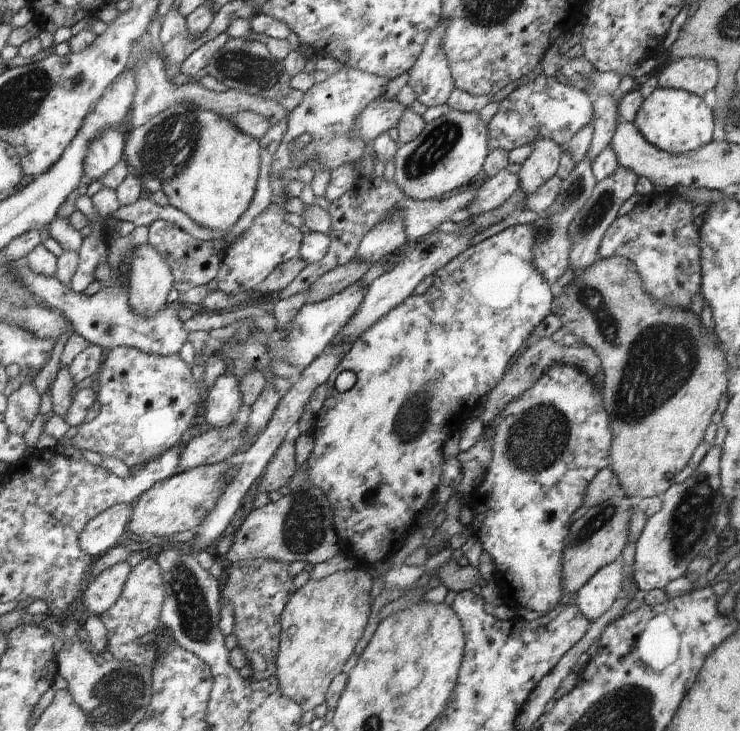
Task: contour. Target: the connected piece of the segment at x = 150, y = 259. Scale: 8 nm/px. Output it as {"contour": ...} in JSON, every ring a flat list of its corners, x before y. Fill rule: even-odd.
{"contour":[[143,244,133,252,129,286,131,302,141,316,165,310,175,282,173,268,153,244]]}

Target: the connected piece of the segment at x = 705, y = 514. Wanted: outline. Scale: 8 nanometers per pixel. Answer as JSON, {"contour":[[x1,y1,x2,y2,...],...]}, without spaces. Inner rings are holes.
{"contour":[[711,446,693,474,681,484,669,486,661,498,661,510,647,518,639,538,635,540,635,564,633,564,633,582,637,590,663,590,669,582,683,578,687,566,703,552,705,540,715,528,715,516,719,504,723,502,721,494,721,448]]}

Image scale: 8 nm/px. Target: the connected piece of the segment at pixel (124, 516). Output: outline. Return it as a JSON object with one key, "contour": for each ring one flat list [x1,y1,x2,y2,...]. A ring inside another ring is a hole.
{"contour":[[119,504,107,514,101,514,89,526,85,526,85,532,81,536,81,546,91,554,93,558,105,556,109,550,117,548,125,536,127,536,127,524,133,520,133,508,129,504]]}

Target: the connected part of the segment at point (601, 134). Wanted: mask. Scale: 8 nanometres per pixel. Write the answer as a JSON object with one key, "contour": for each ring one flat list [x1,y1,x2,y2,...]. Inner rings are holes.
{"contour":[[609,94,589,96,589,100,593,106,593,120,591,120,593,138,591,138,591,146,585,154,585,160,593,162,593,158,611,144,611,138,615,136,615,128,617,128,615,122,619,118,619,112]]}

